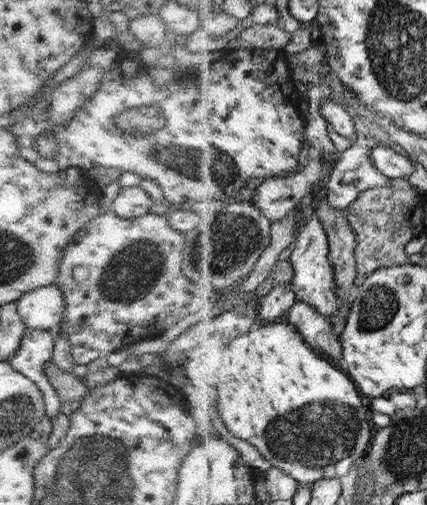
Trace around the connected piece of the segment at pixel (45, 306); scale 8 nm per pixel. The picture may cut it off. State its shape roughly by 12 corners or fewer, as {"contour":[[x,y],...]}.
{"contour":[[56,283],[16,300],[27,329],[55,331],[64,318]]}

